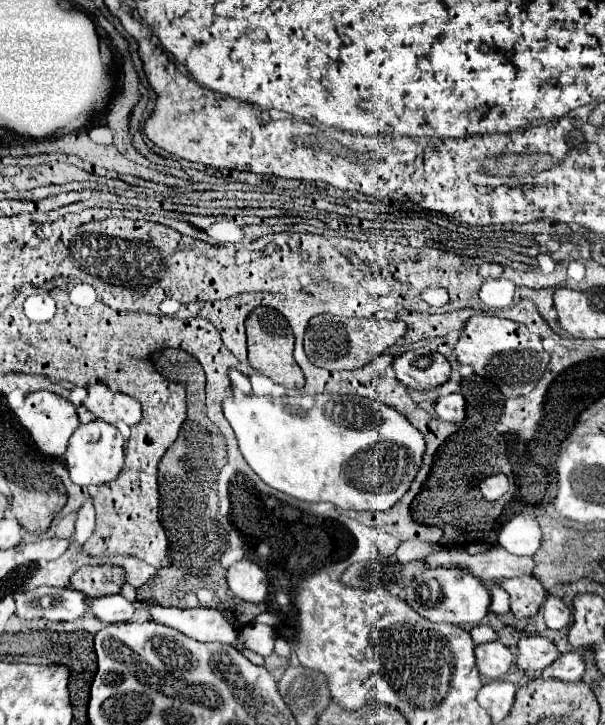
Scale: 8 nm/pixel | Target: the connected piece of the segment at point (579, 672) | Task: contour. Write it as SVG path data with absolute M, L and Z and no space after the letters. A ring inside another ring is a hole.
M566 652L560 656L560 660L556 660L548 668L548 674L564 682L580 682L584 676L584 670L586 670L586 664L582 656L578 652Z

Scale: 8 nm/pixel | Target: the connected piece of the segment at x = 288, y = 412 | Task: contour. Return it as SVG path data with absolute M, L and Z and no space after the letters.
M232 394L222 404L240 452L264 484L306 502L332 502L338 508L386 512L402 498L414 480L424 454L422 434L394 408L382 402L342 394L300 394L290 398Z

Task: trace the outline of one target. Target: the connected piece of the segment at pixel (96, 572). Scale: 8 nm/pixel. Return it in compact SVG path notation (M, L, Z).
M84 566L70 578L70 586L88 598L118 594L124 584L124 570L118 566Z

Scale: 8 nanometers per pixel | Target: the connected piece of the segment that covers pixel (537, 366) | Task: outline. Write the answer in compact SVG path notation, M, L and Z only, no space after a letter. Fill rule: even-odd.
M472 316L466 322L456 342L456 356L460 364L470 364L476 374L492 380L504 396L530 394L550 362L550 354L544 350L540 336L532 334L524 324L494 316Z

